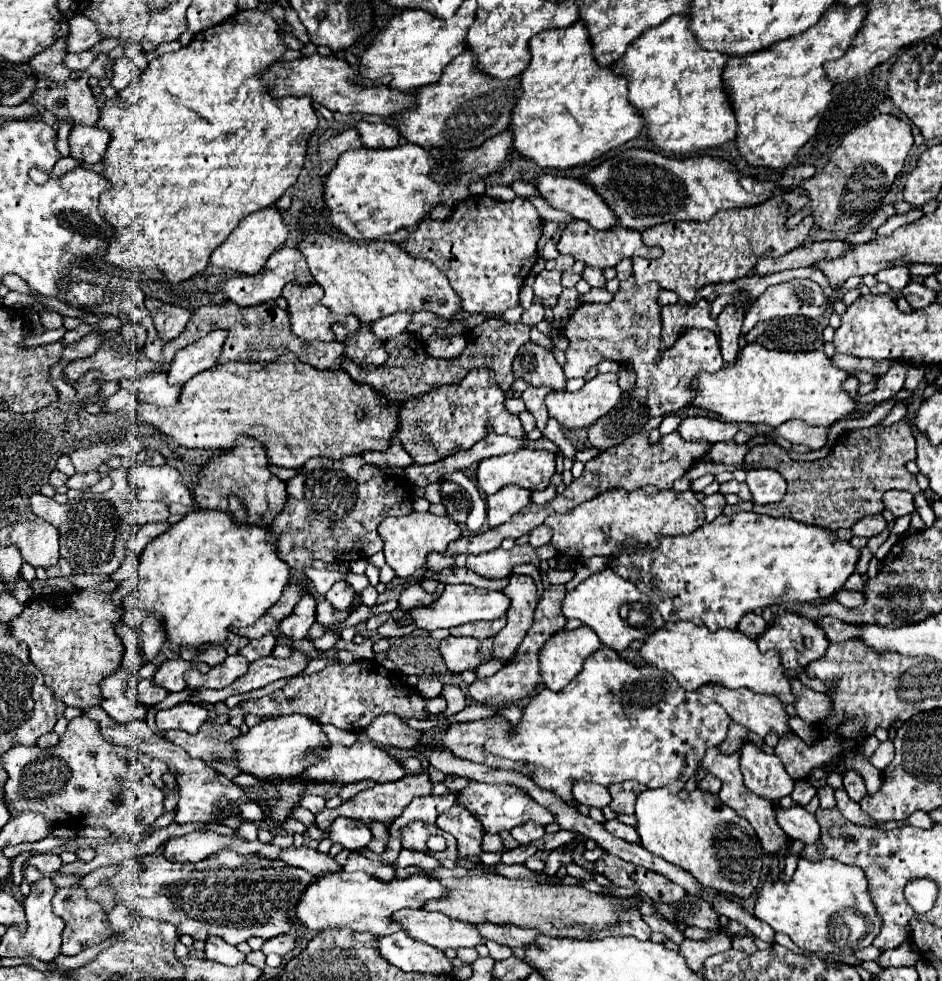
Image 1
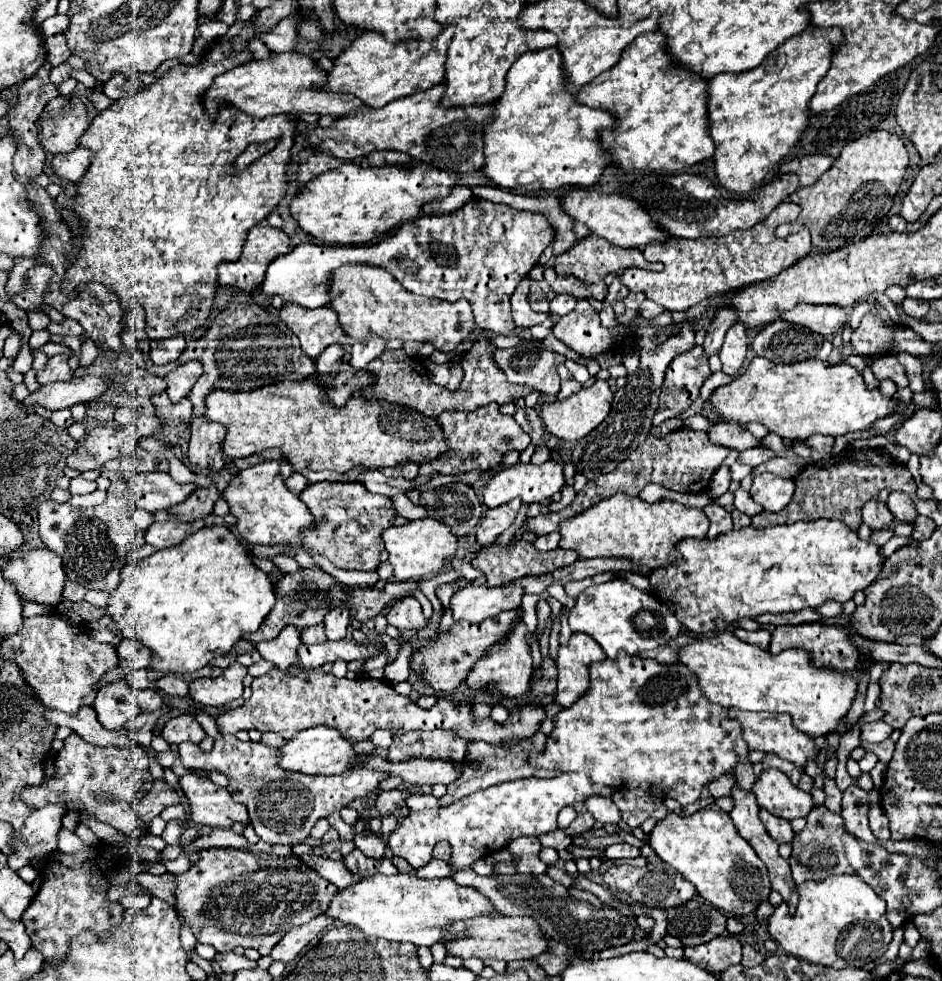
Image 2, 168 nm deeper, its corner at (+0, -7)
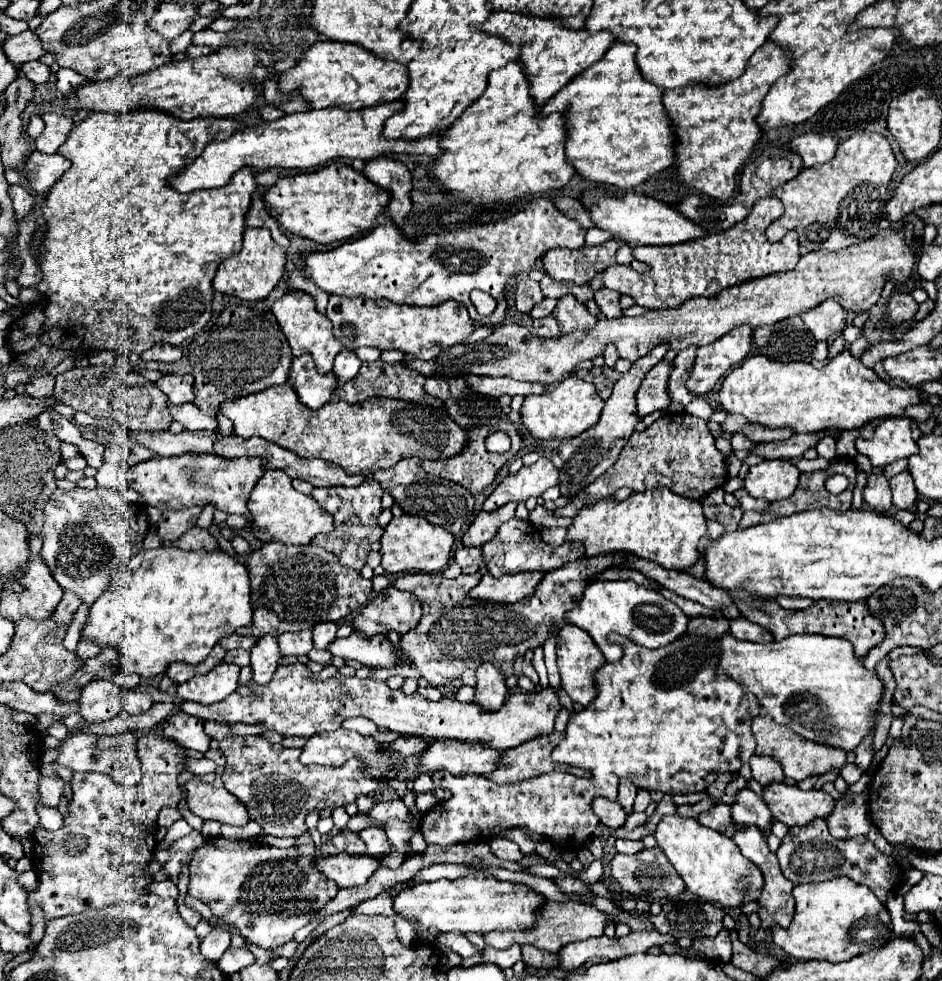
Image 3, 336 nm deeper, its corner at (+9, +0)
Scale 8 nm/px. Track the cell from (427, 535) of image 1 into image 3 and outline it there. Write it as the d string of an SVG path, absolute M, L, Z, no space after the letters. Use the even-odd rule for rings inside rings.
M400 516L392 518L392 522L384 528L384 536L380 538L380 554L382 566L388 574L398 572L442 572L450 562L450 552L454 546L454 536L442 526L434 526L428 520L418 516Z

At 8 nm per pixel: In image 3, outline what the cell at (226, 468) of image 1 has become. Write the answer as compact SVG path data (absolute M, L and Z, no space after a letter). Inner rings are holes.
M268 470L262 480L258 480L250 504L254 514L254 536L262 542L278 540L284 544L310 544L318 534L330 534L334 530L334 518L324 512L312 496L300 494L292 488L292 480L282 470Z

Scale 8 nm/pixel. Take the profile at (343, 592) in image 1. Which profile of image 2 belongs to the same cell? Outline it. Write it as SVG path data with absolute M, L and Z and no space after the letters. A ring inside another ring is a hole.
M341 603L339 607L331 609L327 615L325 615L325 627L327 627L327 639L331 641L339 641L339 639L345 639L347 635L347 625L349 625L349 609L347 609L347 603Z

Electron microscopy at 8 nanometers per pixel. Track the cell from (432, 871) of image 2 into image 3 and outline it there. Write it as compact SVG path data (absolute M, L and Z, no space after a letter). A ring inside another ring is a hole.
M338 854L332 858L320 858L316 864L326 878L338 884L338 888L364 886L380 868L380 862L368 854Z

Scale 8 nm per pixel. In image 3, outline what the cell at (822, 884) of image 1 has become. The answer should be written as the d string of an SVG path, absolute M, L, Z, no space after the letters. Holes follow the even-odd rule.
M832 878L818 884L800 884L794 886L796 914L790 928L774 928L774 942L796 960L830 960L842 962L858 956L860 952L870 952L874 948L882 948L892 938L892 922L886 906L874 896L874 892L866 886L854 884L850 878Z

